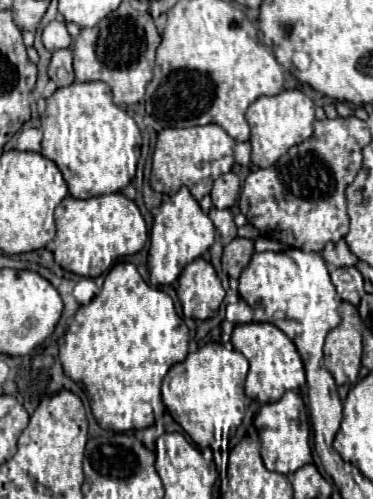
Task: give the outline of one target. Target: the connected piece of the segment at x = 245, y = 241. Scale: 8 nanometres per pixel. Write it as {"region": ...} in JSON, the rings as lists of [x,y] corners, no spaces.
{"region":[[[235,238],[231,240],[227,246],[225,246],[225,252],[223,252],[223,272],[229,274],[231,278],[239,278],[241,270],[249,264],[251,256],[253,256],[253,240],[249,238]]]}

